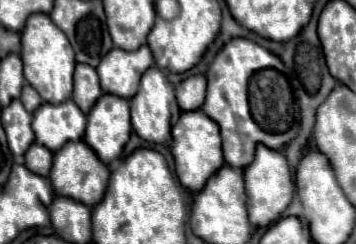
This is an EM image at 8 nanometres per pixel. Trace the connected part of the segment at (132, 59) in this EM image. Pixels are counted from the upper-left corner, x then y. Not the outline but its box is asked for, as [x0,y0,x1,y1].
[97,46,155,100]

